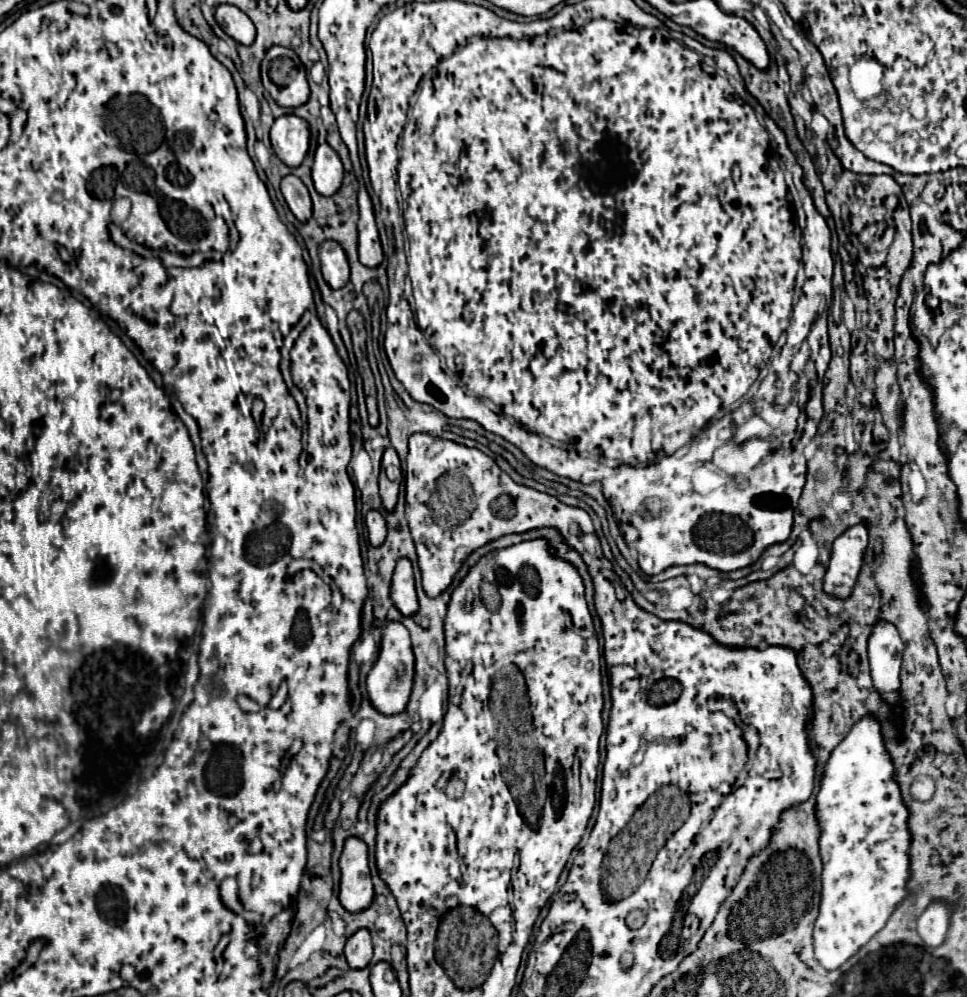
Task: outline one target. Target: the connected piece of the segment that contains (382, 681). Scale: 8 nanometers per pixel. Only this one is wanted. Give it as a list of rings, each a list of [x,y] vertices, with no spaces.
[[[387,623],[381,639],[381,649],[379,649],[379,659],[373,665],[373,669],[367,675],[367,691],[373,707],[381,711],[383,715],[397,715],[405,711],[405,705],[411,695],[413,687],[413,675],[415,675],[415,657],[411,649],[411,639],[409,631],[401,623]]]

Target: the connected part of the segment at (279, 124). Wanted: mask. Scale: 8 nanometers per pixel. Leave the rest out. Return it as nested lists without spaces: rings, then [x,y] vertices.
[[[281,115],[271,127],[275,155],[289,167],[299,167],[309,151],[309,123],[297,115]]]

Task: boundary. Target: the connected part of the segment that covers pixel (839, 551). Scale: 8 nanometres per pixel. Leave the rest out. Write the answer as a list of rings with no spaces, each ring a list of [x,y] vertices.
[[[853,525],[833,541],[831,559],[823,577],[823,591],[835,599],[847,599],[857,583],[867,549],[867,529]]]

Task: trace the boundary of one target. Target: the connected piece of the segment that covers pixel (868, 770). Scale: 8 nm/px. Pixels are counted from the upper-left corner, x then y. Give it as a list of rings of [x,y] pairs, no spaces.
[[[867,715],[859,719],[849,735],[831,753],[821,791],[817,795],[817,819],[821,825],[821,857],[823,857],[823,891],[819,917],[815,921],[815,957],[827,969],[839,969],[851,959],[865,943],[869,943],[887,923],[895,907],[909,897],[907,881],[911,877],[909,845],[911,833],[907,827],[909,809],[903,803],[899,783],[895,781],[895,767],[889,751],[885,749],[881,723],[877,717]]]

